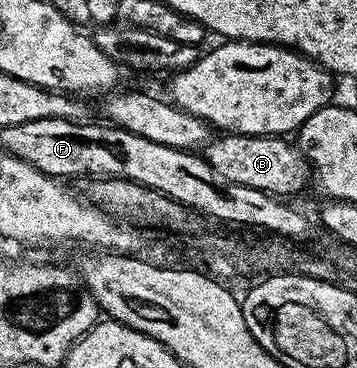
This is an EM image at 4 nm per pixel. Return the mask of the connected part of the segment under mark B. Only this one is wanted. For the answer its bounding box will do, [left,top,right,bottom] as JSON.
[201,134,313,197]

